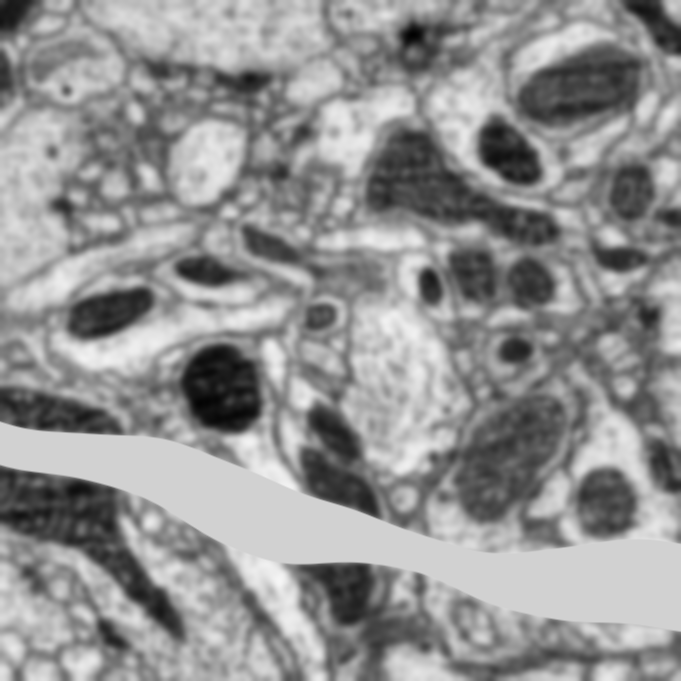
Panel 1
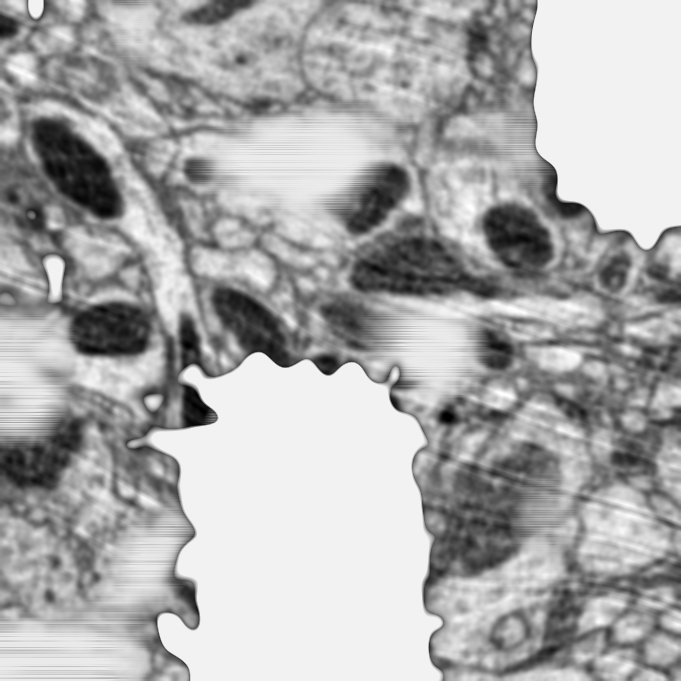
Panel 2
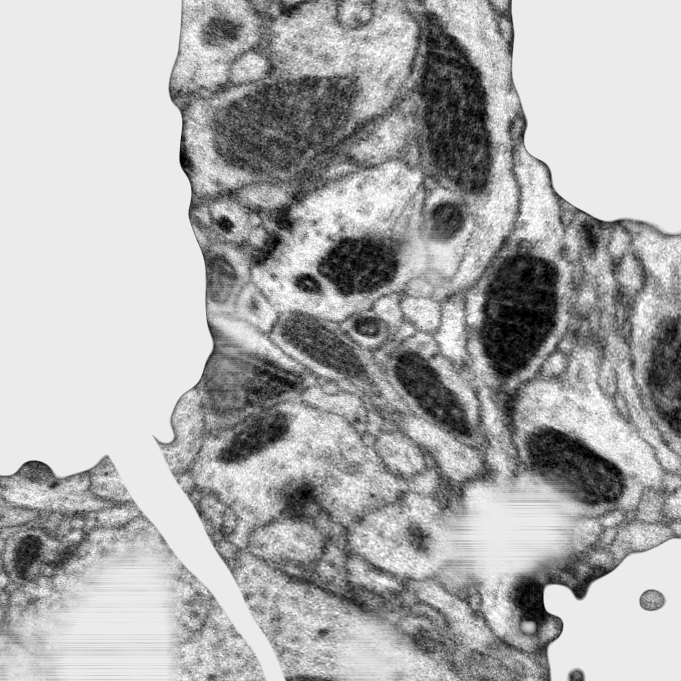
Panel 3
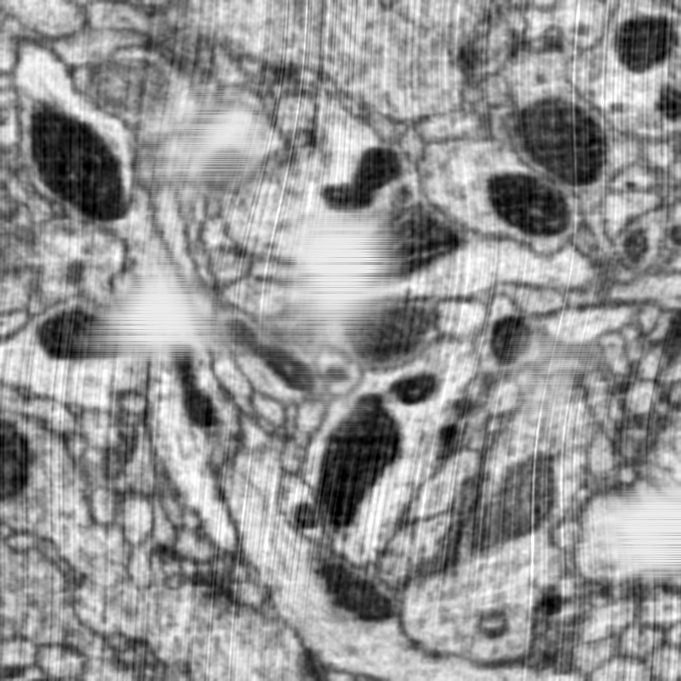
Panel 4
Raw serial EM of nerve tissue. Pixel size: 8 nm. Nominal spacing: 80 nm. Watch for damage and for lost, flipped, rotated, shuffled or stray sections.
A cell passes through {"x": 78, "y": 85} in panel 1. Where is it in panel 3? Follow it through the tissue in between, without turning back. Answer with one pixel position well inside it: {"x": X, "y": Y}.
{"x": 489, "y": 663}

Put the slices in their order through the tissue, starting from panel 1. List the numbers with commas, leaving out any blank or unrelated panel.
1, 3, 2, 4

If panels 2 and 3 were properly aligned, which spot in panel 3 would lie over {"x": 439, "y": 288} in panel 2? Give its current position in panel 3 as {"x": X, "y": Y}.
{"x": 235, "y": 350}

